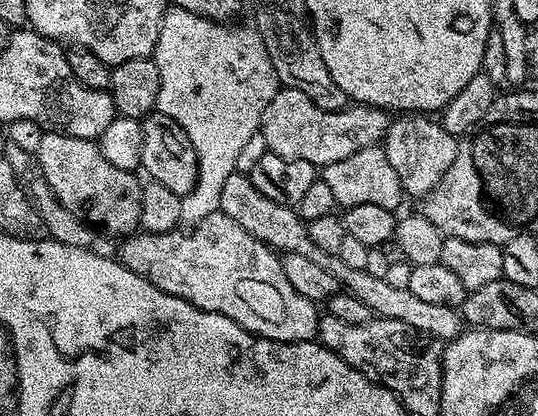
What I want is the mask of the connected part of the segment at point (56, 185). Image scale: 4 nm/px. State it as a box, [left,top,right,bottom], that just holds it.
[35,131,142,237]

